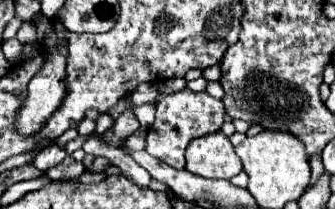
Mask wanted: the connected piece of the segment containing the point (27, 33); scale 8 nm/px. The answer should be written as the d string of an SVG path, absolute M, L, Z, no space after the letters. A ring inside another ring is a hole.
M33 21L23 23L23 27L17 31L17 39L19 39L19 43L23 43L23 45L27 45L27 43L35 43L35 41L37 41L35 23L33 23Z

